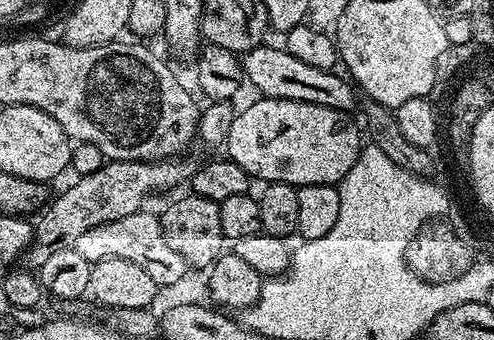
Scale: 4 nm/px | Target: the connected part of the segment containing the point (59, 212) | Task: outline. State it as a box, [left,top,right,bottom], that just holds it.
[21,158,196,270]

